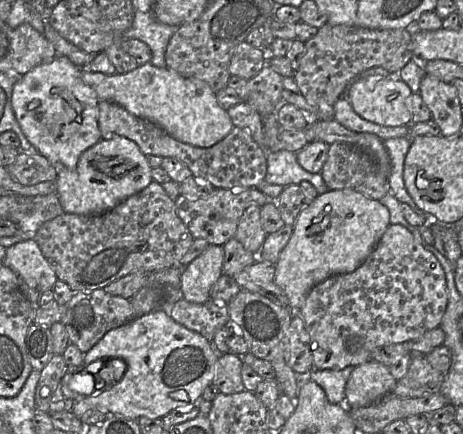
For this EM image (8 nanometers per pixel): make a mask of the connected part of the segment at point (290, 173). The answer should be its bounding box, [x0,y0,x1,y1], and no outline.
[264,152,329,195]

